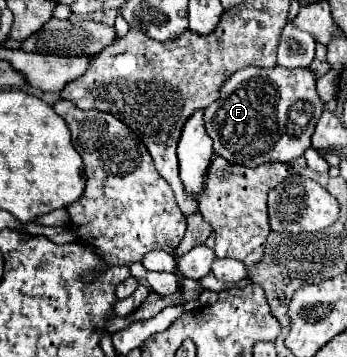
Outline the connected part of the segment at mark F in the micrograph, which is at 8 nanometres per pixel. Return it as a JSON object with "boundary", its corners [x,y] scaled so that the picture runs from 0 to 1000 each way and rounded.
{"boundary":[[[706,188],[643,232],[637,266],[591,305],[591,356],[614,389],[614,417],[666,457],[741,468],[769,451],[839,457],[896,412],[896,378],[931,317],[931,277],[908,244],[914,210],[896,193],[810,193],[810,188]]]}

